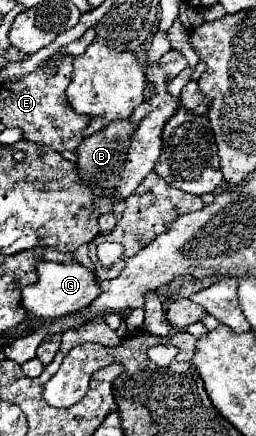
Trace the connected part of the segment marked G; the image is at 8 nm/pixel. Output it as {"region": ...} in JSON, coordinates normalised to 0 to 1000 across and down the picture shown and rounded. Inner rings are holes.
{"region":[[[152,601],[145,628],[152,628],[152,642],[137,651],[90,661],[82,697],[113,720],[137,720],[152,729],[230,729],[270,716],[340,706],[371,688],[371,679],[387,679],[387,670],[395,670],[379,628],[309,601],[262,601],[262,606]]]}

